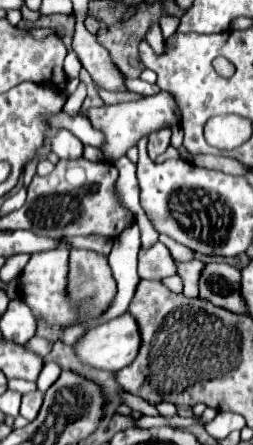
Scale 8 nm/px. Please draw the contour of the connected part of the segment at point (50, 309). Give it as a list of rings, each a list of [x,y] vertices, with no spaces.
[[[48,250],[32,254],[30,262],[22,270],[22,298],[28,302],[38,320],[48,320],[52,324],[70,326],[78,314],[72,310],[70,300],[66,298],[66,272],[68,272],[68,250]]]

